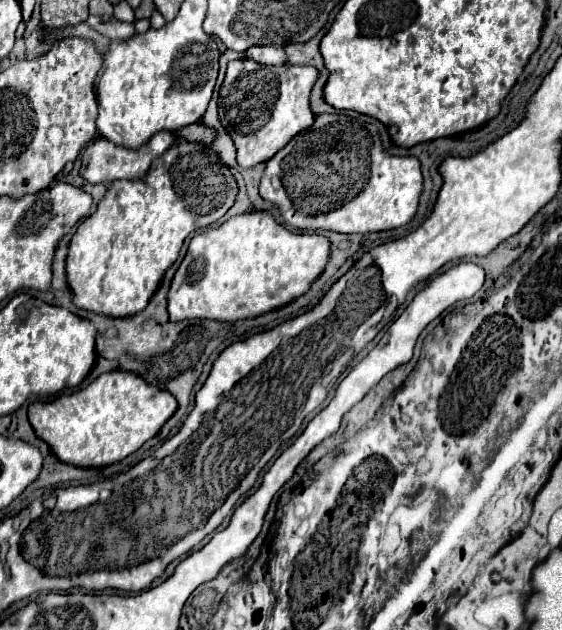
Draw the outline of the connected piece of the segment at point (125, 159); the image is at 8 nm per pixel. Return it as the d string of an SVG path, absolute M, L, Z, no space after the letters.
M160 131L156 133L148 143L144 143L140 149L124 149L120 145L114 145L112 141L98 137L96 141L88 143L88 147L82 153L82 167L80 167L80 175L88 181L88 183L112 183L116 179L138 179L142 175L146 175L148 167L152 165L152 161L156 157L160 157L170 145L174 145L178 139L170 133L170 131Z

